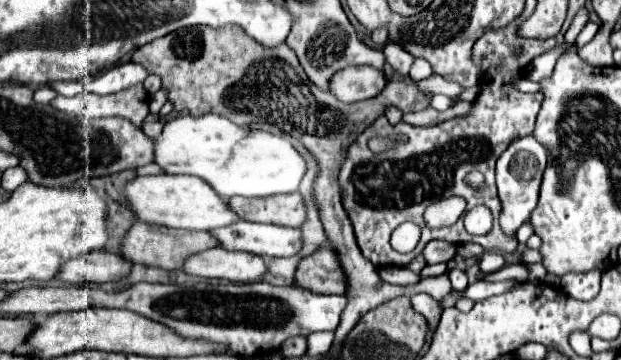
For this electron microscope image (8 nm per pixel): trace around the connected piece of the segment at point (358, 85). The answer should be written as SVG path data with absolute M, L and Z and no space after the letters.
M346 67L332 77L332 93L344 103L364 101L384 91L388 81L388 75L376 67Z

